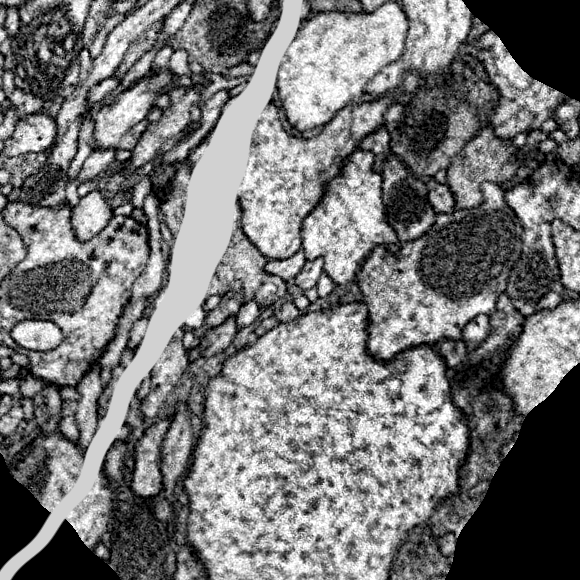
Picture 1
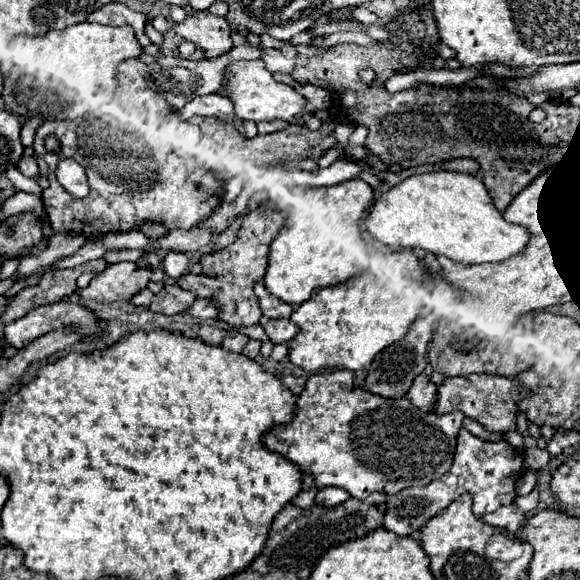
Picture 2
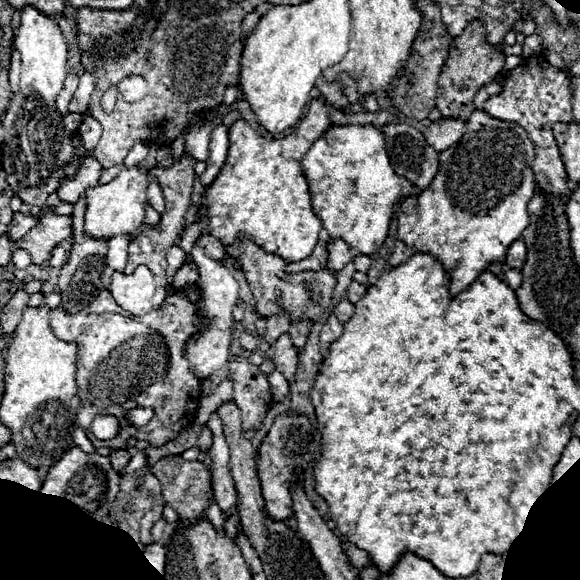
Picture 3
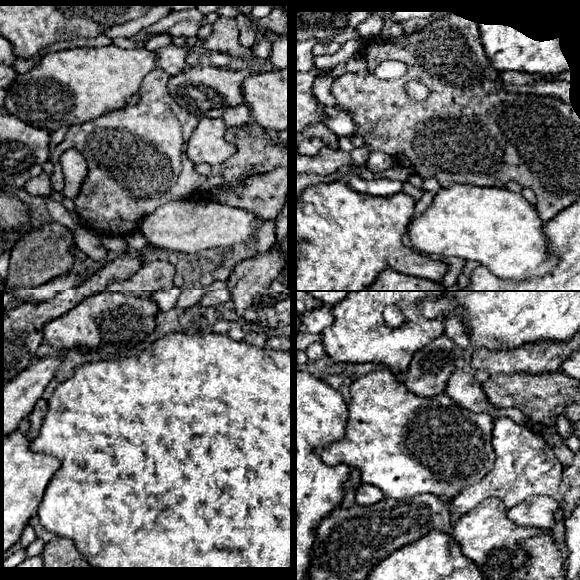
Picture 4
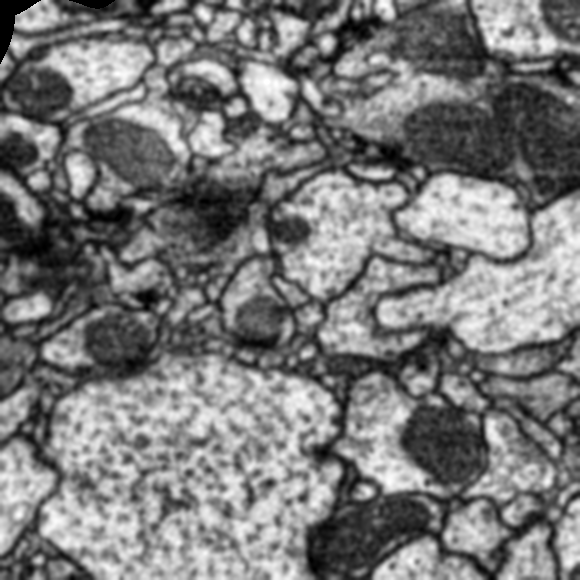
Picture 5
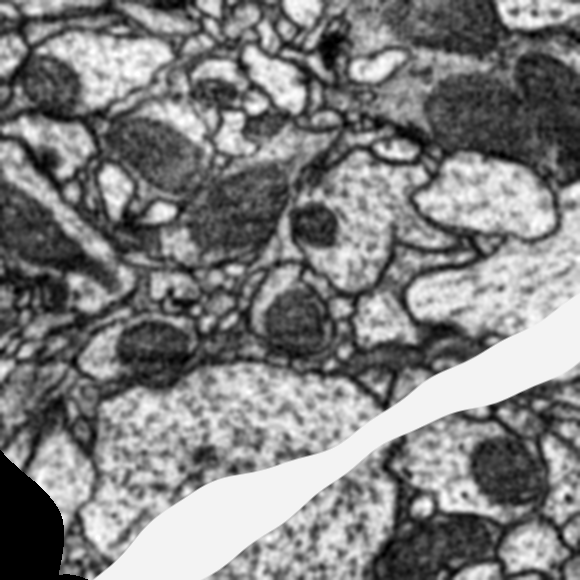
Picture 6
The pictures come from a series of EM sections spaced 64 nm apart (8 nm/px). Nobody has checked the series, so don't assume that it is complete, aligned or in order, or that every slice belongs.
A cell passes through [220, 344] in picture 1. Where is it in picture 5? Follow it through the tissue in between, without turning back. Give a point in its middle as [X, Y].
[189, 298]

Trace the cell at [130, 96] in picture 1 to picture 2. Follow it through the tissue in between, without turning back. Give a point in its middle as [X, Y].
[256, 95]

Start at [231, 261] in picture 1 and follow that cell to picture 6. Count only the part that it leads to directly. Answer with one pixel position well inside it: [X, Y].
[290, 316]

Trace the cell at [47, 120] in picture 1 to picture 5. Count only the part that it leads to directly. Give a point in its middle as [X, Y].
[225, 21]

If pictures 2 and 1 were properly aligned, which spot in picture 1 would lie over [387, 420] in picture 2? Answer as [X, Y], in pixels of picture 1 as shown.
[445, 243]

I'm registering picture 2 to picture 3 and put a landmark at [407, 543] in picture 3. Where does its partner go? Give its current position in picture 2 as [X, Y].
[21, 469]

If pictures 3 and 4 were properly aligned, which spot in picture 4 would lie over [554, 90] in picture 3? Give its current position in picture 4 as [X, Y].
[538, 482]

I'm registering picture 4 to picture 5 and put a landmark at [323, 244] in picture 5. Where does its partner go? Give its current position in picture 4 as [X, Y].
[329, 255]

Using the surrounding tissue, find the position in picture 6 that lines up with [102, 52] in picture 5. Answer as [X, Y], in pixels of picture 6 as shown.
[118, 45]

